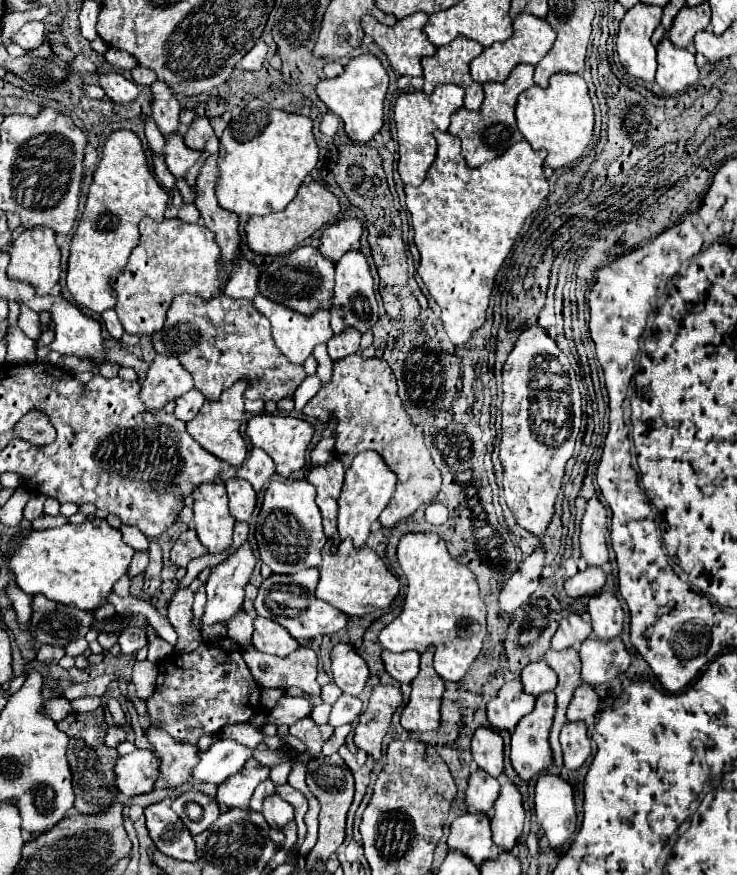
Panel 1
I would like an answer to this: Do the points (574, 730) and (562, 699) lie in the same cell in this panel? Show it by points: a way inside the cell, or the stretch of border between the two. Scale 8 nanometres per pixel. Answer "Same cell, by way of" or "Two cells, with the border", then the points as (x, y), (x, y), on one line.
Two cells, with the border (563, 769), (563, 751), (561, 748), (561, 743), (559, 742), (559, 734), (562, 730), (562, 727), (567, 723), (567, 721)

